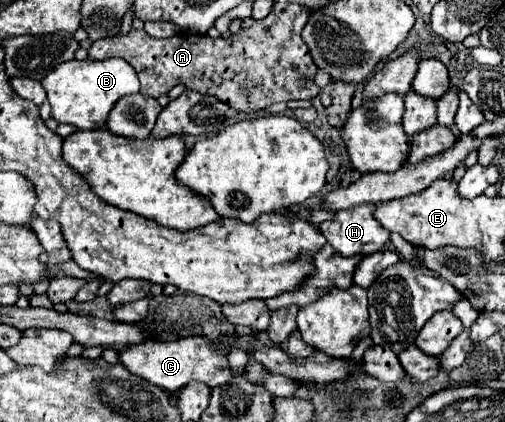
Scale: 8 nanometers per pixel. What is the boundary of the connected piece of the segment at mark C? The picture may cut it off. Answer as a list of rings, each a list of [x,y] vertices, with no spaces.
[[[188,336],[172,342],[148,340],[142,344],[126,346],[124,350],[118,352],[118,358],[120,364],[132,370],[132,374],[148,380],[150,384],[160,386],[166,392],[178,392],[190,380],[204,382],[206,386],[214,388],[224,382],[230,382],[234,376],[228,366],[228,350],[214,350],[212,346],[208,346],[208,342],[210,342],[208,338],[200,338],[200,336]]]

